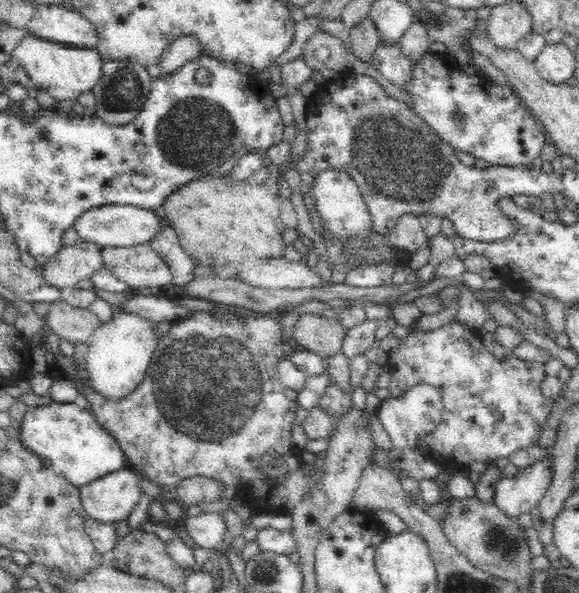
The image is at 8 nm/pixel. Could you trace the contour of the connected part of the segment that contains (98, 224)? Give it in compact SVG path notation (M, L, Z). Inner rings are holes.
M106 205L85 212L75 227L84 242L95 244L100 250L110 248L134 248L149 245L155 241L172 223L157 211L138 208L133 205Z

